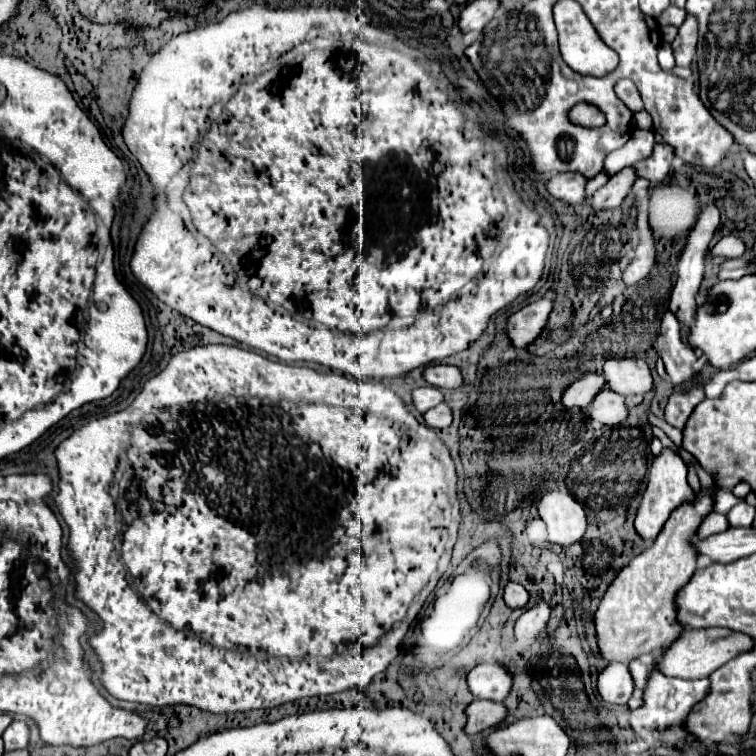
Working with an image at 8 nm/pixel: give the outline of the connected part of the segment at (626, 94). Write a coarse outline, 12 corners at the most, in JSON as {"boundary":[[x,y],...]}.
{"boundary":[[622,78],[618,96],[632,112],[640,112],[642,98],[632,80]]}

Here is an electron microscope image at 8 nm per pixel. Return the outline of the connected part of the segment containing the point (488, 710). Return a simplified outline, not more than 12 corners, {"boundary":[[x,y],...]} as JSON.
{"boundary":[[472,700],[466,706],[468,736],[496,726],[504,716],[502,704]]}

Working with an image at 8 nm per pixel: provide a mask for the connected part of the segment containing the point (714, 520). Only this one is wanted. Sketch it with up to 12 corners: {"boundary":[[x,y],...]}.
{"boundary":[[708,514],[698,538],[724,532],[728,520],[724,514]]}

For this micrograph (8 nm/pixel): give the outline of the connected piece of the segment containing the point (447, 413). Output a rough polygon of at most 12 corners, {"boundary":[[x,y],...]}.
{"boundary":[[438,404],[422,414],[430,428],[448,428],[452,410]]}

